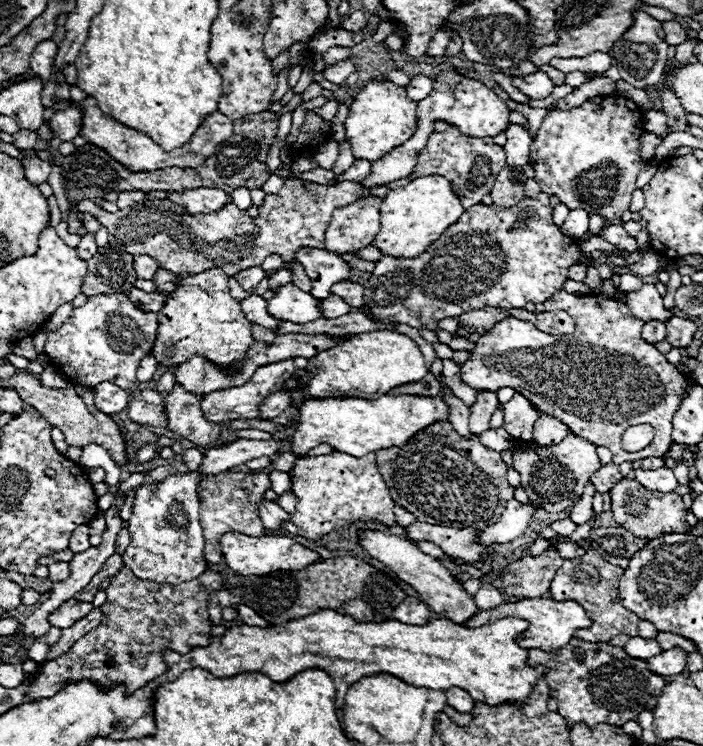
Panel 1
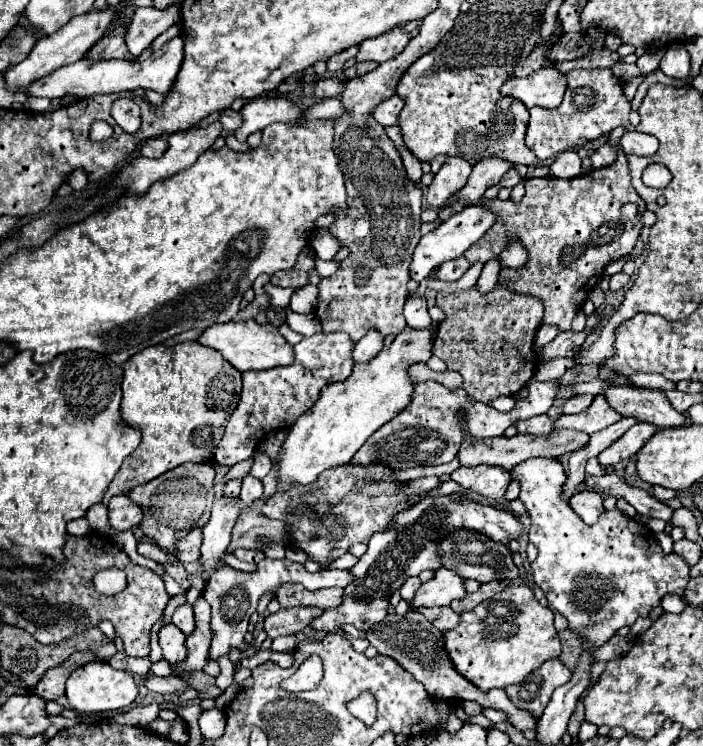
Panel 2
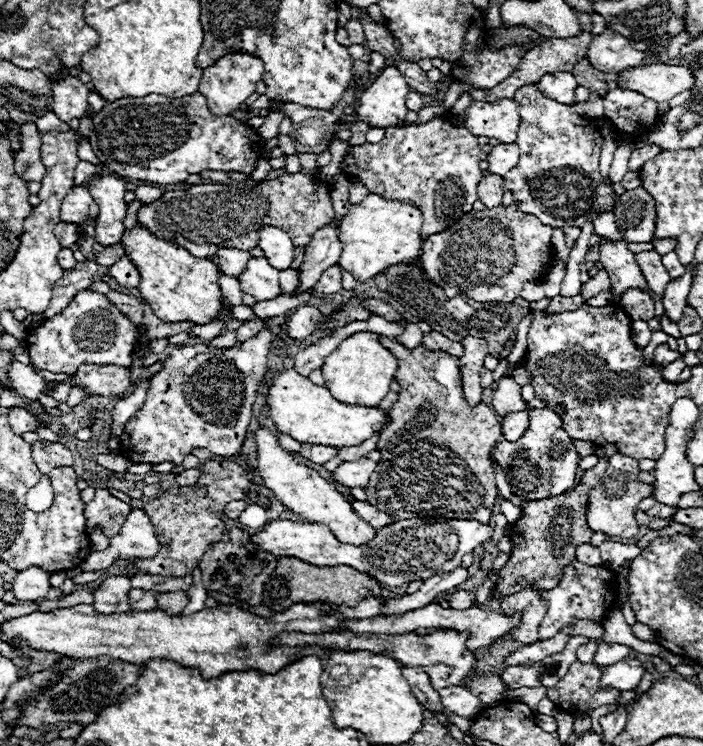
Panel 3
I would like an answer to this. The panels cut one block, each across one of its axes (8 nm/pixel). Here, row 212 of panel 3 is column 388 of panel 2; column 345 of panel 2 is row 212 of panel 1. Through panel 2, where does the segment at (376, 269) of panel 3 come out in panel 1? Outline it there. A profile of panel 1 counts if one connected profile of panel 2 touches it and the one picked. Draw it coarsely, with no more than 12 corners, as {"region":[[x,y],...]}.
{"region":[[444,176],[388,190],[380,234],[388,256],[414,258],[464,208]]}

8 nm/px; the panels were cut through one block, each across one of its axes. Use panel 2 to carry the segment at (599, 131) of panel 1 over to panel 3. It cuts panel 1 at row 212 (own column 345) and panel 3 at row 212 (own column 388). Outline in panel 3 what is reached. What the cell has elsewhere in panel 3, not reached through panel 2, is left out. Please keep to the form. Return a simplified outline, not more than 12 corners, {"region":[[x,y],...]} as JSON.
{"region":[[522,86],[504,188],[552,228],[614,210],[602,136]]}

